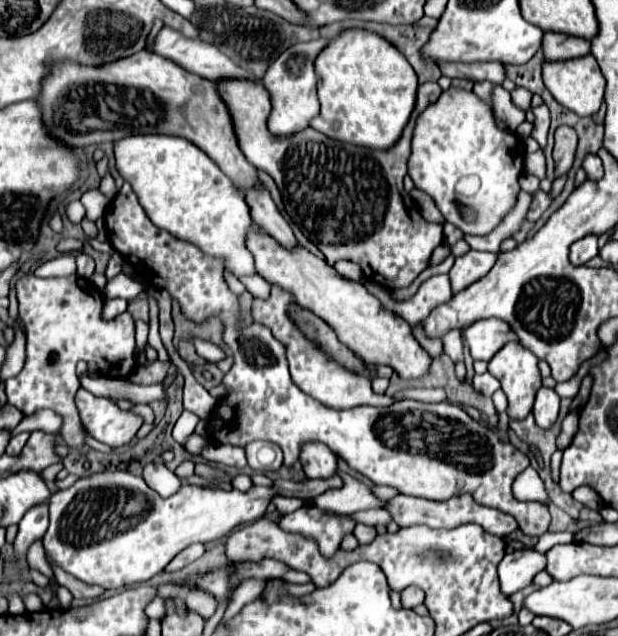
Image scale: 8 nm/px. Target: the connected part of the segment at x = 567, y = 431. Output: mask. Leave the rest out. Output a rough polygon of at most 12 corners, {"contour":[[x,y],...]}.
{"contour":[[579,415],[565,417],[557,437],[559,449],[569,447],[579,429]]}

